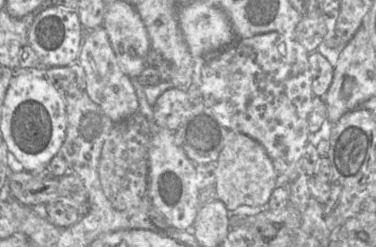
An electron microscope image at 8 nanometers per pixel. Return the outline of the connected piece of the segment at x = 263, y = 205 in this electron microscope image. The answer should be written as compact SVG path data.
M228 131L216 161L216 197L223 202L230 215L254 215L267 210L279 176L264 147L255 139L237 131Z

